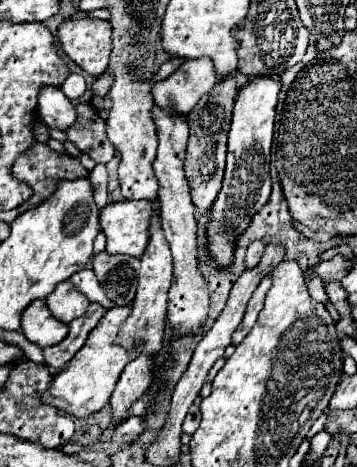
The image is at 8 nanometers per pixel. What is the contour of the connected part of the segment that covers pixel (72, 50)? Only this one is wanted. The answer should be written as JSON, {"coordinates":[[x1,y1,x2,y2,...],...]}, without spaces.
{"coordinates":[[96,18,66,20,58,28,62,50,92,76,100,76,108,68,110,34,110,22]]}

